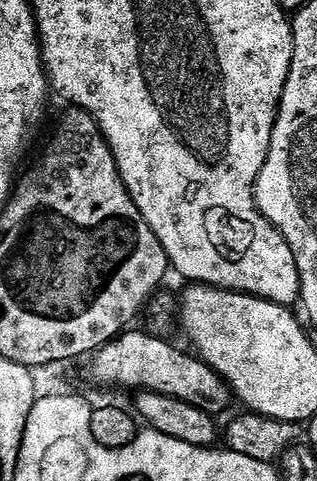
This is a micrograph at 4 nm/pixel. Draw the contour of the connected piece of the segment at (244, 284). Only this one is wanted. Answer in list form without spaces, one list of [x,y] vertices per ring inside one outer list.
[[[258,212],[255,218],[231,218],[229,234],[229,287],[230,292],[244,292],[269,302],[291,306],[300,299],[298,272],[291,248],[285,238]]]

